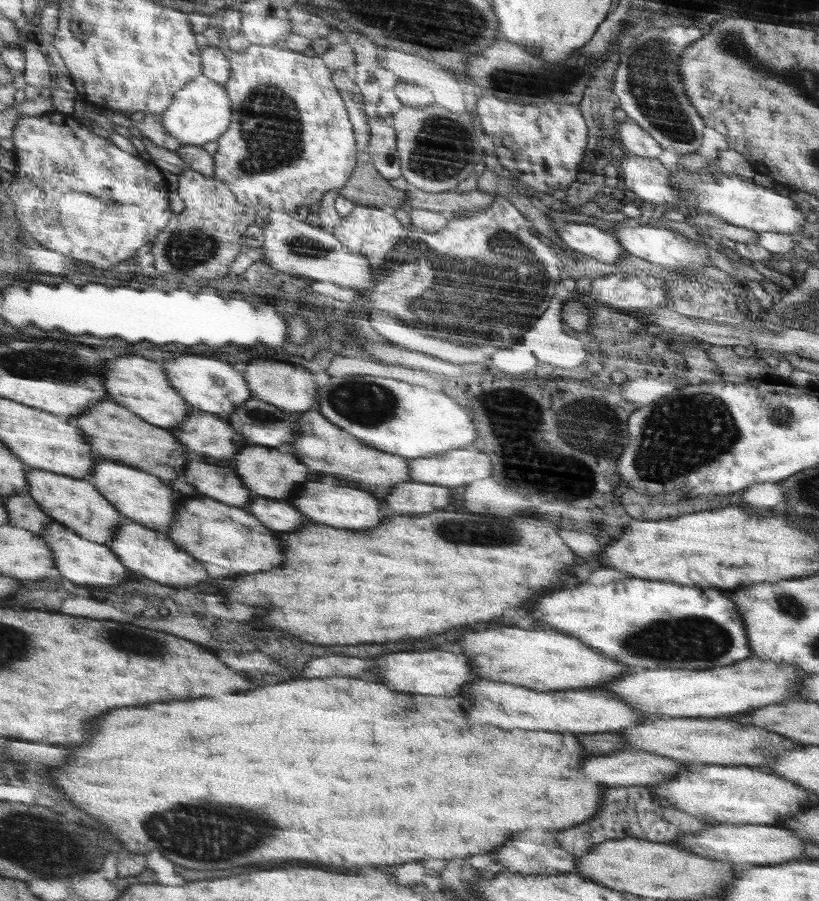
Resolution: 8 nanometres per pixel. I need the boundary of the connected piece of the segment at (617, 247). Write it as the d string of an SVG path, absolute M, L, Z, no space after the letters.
M569 223L565 227L556 228L554 225L552 226L556 229L556 235L560 236L560 239L568 245L571 249L578 251L579 253L584 253L586 255L590 255L594 257L595 260L599 262L605 263L606 265L616 265L624 256L628 256L628 251L622 247L622 243L620 243L620 239L616 237L616 235L612 235L610 231L606 231L606 228L603 225L597 224L589 224L589 223Z

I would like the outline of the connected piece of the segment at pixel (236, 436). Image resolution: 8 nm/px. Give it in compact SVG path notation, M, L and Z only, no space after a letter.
M194 407L190 418L173 430L193 452L219 460L235 461L246 446L252 445L232 422Z

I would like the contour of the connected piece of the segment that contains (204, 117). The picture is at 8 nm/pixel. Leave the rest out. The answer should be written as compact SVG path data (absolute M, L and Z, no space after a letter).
M206 75L200 76L177 93L177 99L172 107L166 110L163 118L168 133L178 137L183 144L204 145L218 141L233 126L232 97L225 84Z

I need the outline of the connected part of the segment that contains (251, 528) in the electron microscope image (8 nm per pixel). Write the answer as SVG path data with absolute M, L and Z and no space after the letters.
M210 496L185 498L180 504L176 523L166 534L200 561L214 562L230 568L232 572L246 574L274 570L274 566L282 566L284 562L281 532L267 528L258 516L246 511L245 507L228 504Z

